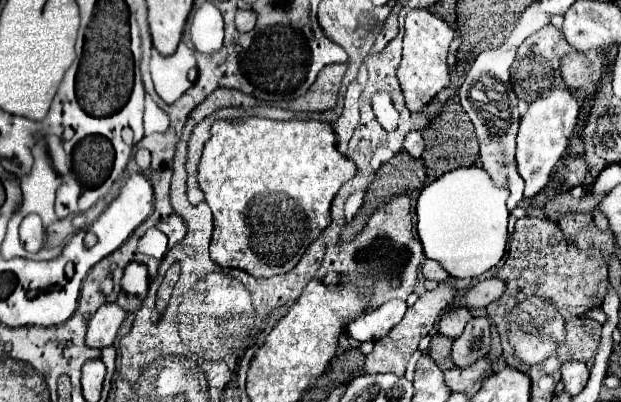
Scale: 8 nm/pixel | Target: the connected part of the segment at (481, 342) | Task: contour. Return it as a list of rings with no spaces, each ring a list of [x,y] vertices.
[[[472,318],[464,332],[452,344],[452,360],[458,368],[468,368],[490,350],[490,322],[486,318]]]

